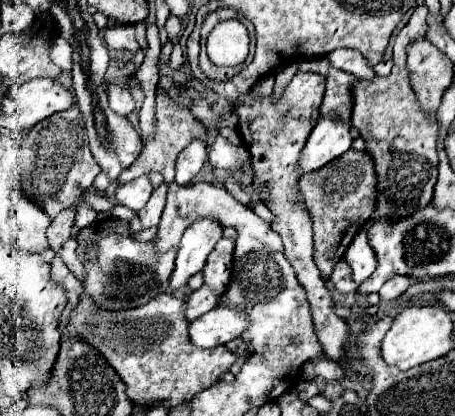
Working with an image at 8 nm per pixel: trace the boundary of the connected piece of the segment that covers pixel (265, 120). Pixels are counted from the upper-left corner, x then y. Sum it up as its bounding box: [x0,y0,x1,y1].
[235,72,349,362]

